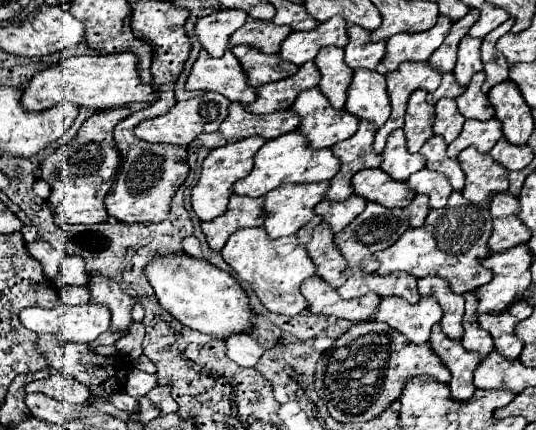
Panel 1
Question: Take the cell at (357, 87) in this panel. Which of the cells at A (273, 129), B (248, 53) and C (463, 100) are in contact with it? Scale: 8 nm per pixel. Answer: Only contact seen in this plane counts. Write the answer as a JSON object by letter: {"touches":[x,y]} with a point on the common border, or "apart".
{"A":"apart","B":"apart","C":"apart"}

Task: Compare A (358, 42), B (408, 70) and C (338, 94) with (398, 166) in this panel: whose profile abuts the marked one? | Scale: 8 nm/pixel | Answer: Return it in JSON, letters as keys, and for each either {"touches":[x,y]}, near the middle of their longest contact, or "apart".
{"A":"apart","B":{"touches":[388,136]},"C":"apart"}

